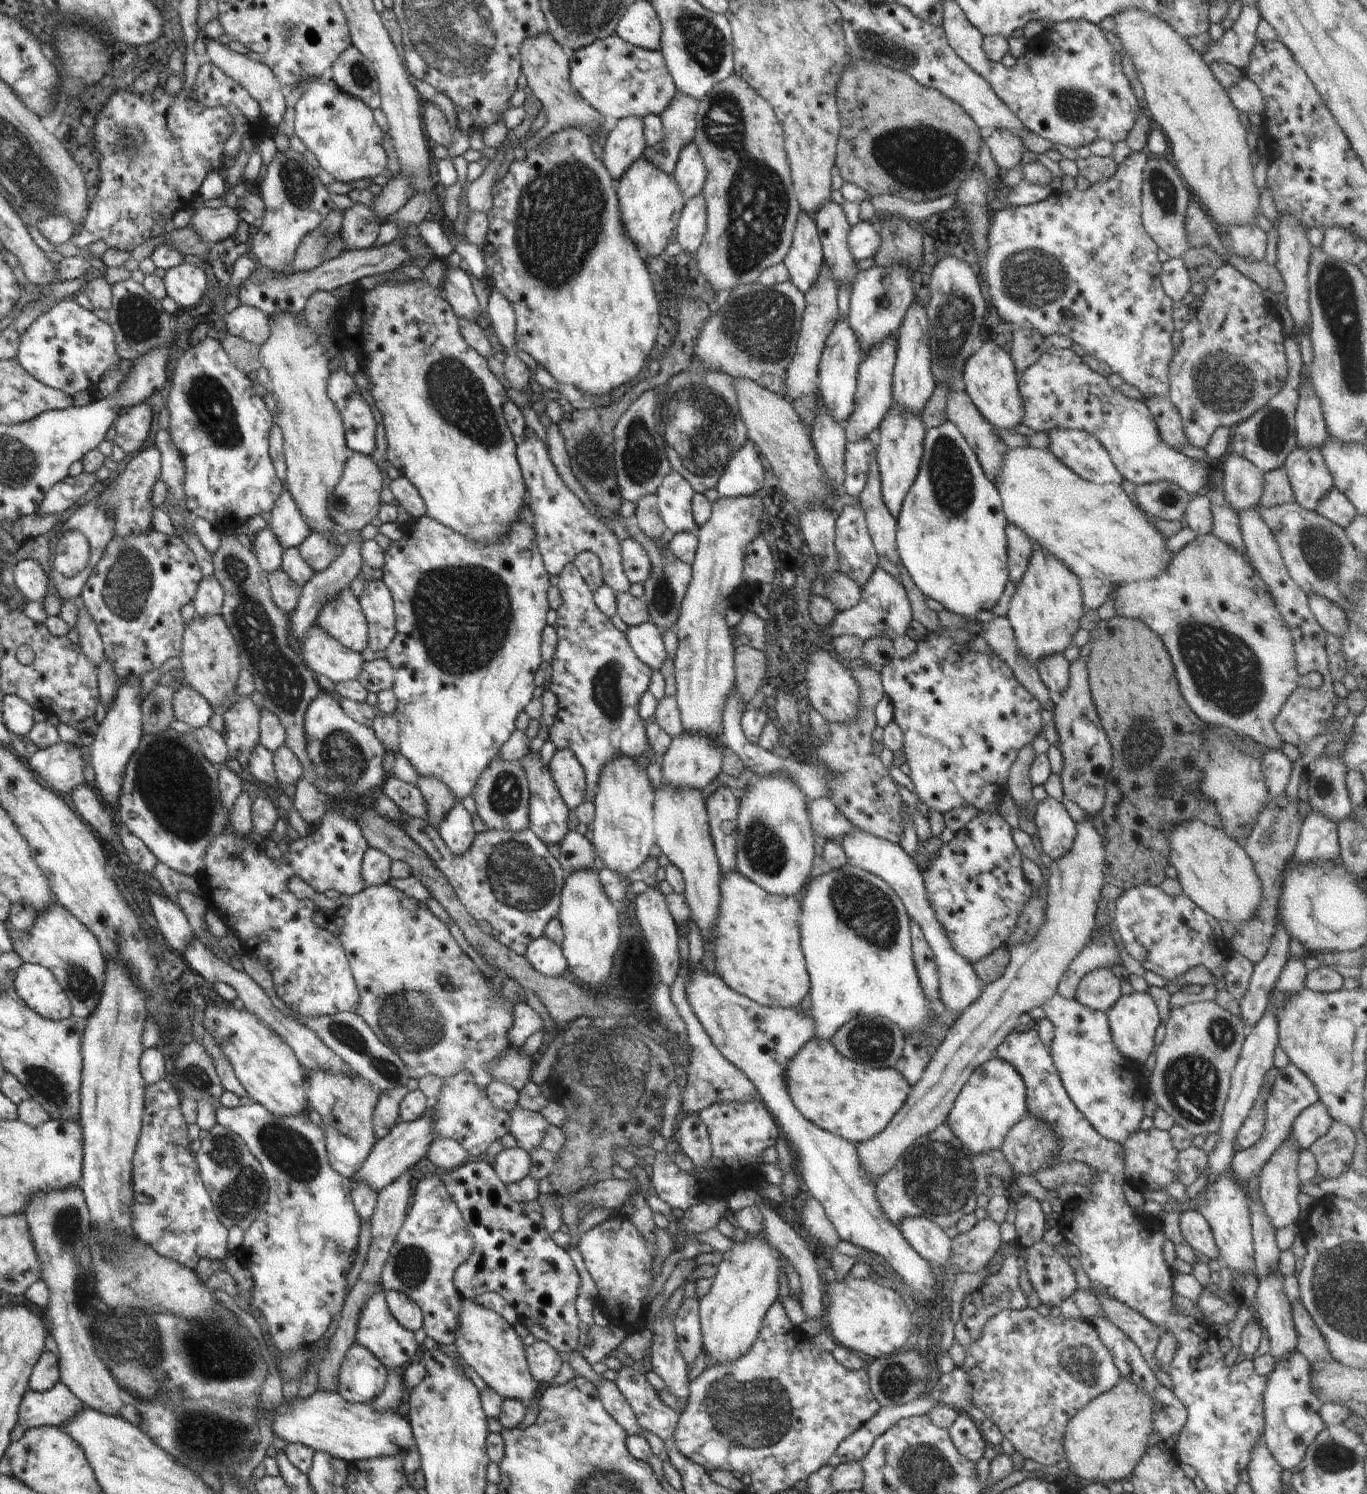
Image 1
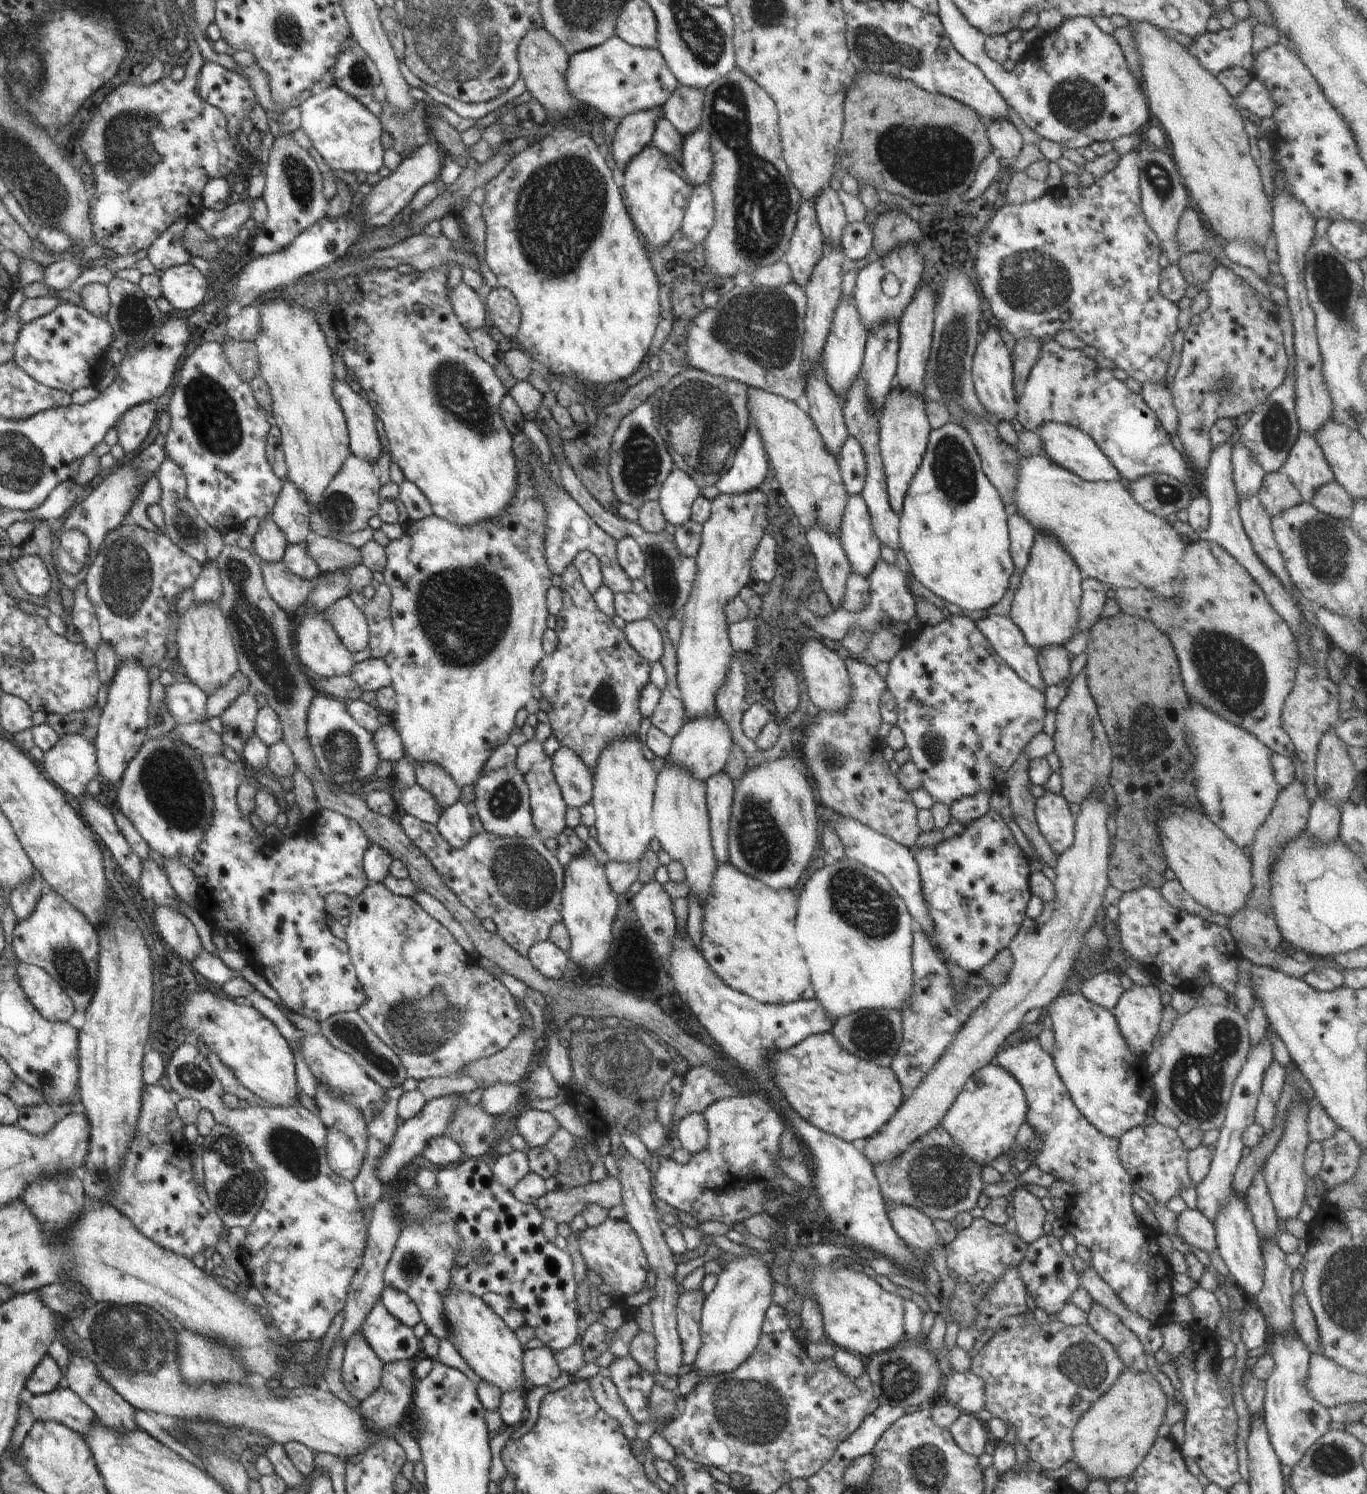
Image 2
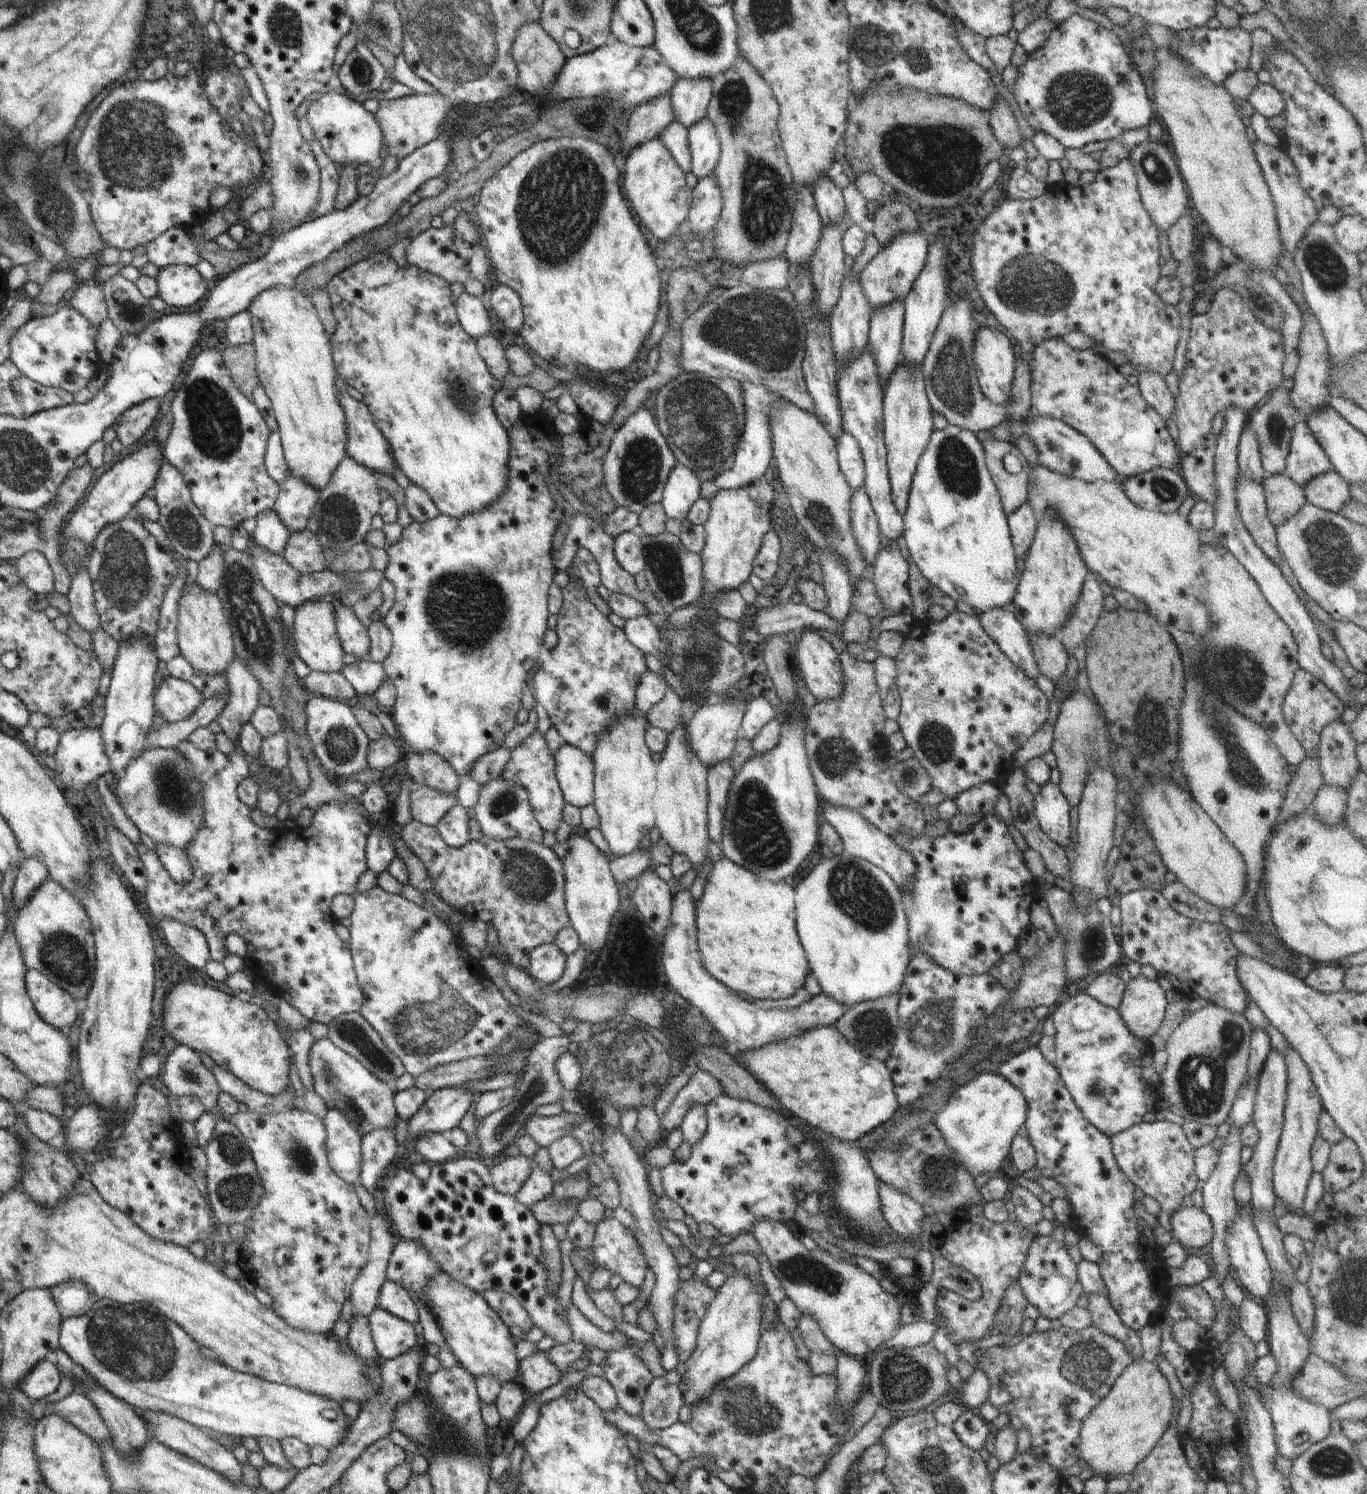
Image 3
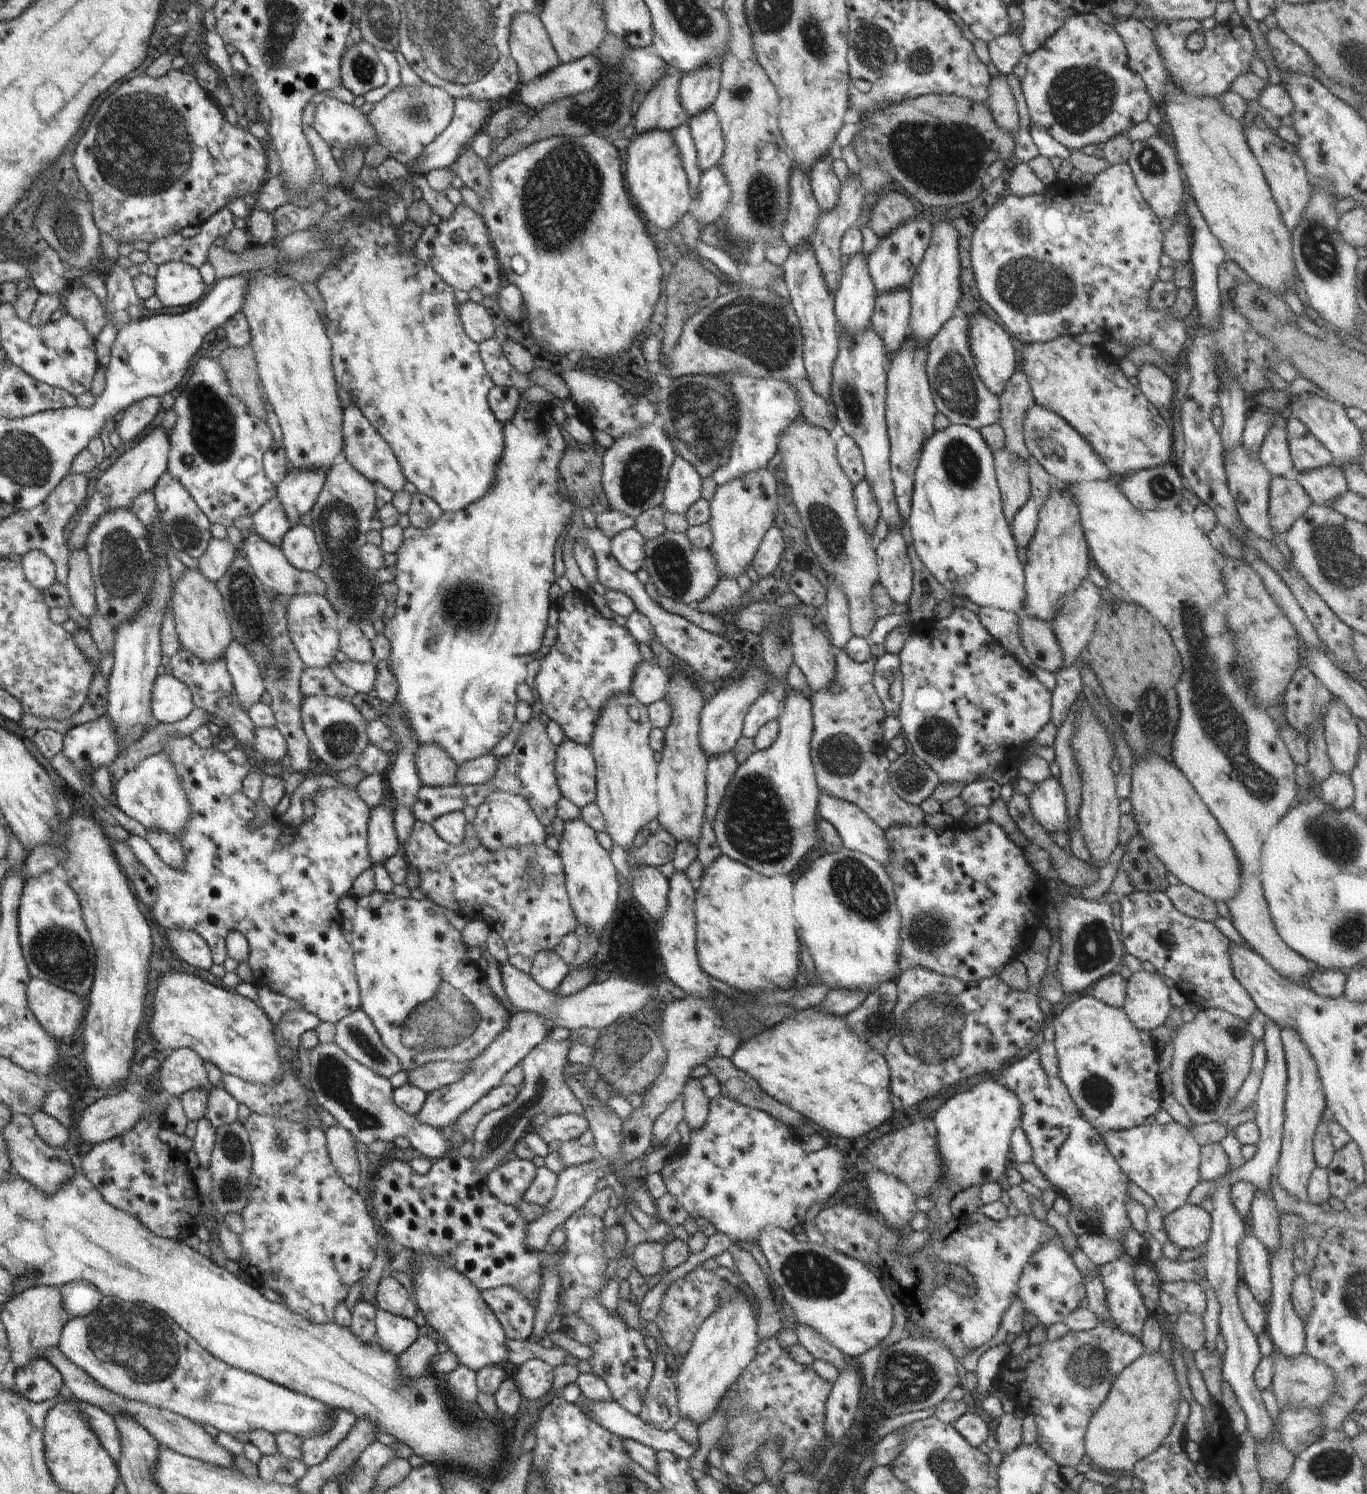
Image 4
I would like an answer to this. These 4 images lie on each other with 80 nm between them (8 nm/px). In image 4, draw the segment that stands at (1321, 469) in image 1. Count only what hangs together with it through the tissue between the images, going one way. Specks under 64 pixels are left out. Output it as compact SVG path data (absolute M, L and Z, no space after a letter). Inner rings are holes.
M1287 419L1286 433L1292 468L1296 469L1298 474L1333 464L1332 454L1316 440L1300 420Z

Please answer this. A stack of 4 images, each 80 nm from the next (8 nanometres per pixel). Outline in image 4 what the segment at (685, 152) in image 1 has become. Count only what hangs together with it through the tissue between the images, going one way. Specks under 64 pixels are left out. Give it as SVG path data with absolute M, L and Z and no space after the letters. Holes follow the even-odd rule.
M710 107L691 118L687 126L696 146L698 168L701 173L706 172L720 163L724 153L725 144L718 116Z

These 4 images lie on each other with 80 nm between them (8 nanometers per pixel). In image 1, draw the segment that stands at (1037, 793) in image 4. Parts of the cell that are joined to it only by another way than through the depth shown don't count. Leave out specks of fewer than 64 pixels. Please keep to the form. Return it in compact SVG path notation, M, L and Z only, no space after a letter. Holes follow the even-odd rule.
M1052 797L1036 802L1033 821L1040 846L1052 860L1059 859L1073 847L1075 822L1063 803Z

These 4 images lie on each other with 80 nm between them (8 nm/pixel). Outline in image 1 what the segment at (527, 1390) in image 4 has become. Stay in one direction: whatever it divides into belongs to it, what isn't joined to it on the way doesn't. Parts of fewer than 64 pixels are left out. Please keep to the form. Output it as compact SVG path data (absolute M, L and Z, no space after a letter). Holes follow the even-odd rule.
M536 1341L525 1347L525 1355L530 1374L538 1382L551 1382L562 1366L562 1356L544 1341Z

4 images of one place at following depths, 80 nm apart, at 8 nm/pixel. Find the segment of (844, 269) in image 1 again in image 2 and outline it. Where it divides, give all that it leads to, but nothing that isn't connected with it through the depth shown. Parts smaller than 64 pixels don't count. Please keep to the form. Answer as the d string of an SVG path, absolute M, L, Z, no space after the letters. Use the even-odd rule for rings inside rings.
M826 187L812 200L812 205L815 208L825 243L840 247L839 242L849 222L837 192L832 187Z

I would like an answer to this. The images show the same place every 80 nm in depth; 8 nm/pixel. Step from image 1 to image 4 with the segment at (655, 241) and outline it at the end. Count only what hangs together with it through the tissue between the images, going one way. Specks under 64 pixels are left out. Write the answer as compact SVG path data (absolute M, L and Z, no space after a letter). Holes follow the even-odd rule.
M648 130L642 134L634 134L633 140L628 146L628 154L626 154L626 178L624 179L627 192L635 207L640 213L643 213L646 220L661 230L664 242L666 242L666 234L676 229L676 224L692 210L694 205L686 172L684 172L682 162L680 162L676 144L670 136L672 134L666 130Z

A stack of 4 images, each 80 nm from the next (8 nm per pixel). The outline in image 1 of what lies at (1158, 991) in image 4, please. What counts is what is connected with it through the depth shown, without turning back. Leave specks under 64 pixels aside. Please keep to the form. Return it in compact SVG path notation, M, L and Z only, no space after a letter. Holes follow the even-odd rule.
M1134 991L1129 995L1122 995L1112 1008L1106 1012L1108 1024L1115 1040L1116 1046L1119 1048L1122 1056L1128 1060L1133 1060L1139 1066L1143 1066L1146 1058L1154 1052L1156 1045L1154 1044L1154 1033L1160 1022L1158 1016L1158 1008L1147 992Z

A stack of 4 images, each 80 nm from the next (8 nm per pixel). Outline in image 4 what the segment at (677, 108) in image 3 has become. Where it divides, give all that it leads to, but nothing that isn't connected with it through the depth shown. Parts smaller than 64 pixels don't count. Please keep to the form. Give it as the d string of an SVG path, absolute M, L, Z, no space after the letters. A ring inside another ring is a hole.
M712 62L696 72L683 74L678 86L680 104L684 106L686 114L694 118L696 114L708 110L720 88L721 62Z

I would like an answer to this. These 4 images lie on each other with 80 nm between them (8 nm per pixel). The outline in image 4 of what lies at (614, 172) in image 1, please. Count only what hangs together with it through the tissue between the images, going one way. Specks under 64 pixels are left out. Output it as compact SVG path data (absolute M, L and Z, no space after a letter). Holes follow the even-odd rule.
M666 65L664 76L656 84L656 88L644 94L644 101L632 122L634 134L642 134L648 130L670 131L691 120L678 96L682 76L683 74Z

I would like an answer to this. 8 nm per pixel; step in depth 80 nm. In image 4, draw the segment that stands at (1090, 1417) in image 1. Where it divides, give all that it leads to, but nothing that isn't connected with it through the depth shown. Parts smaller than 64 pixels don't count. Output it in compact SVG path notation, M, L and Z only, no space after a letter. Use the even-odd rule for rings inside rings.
M1160 1351L1155 1354L1143 1353L1137 1360L1134 1360L1114 1380L1110 1392L1108 1392L1104 1403L1094 1412L1092 1419L1088 1422L1086 1435L1084 1436L1085 1453L1092 1460L1094 1468L1102 1472L1112 1474L1132 1474L1134 1466L1150 1456L1168 1434L1176 1422L1178 1414L1178 1402L1181 1398L1179 1386L1172 1362L1168 1362Z

